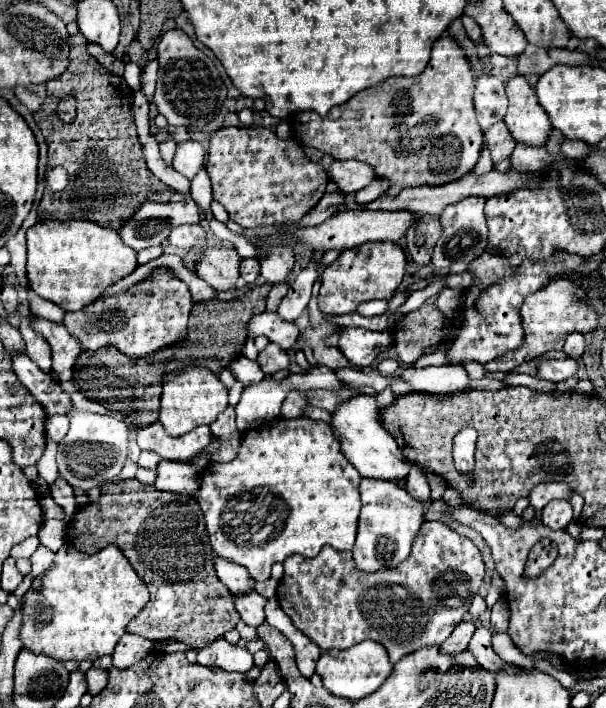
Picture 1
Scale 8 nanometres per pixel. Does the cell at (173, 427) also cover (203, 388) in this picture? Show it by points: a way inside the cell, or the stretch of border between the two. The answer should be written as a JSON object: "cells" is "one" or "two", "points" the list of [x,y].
{"cells":"one","points":[[180,415],[194,410]]}

